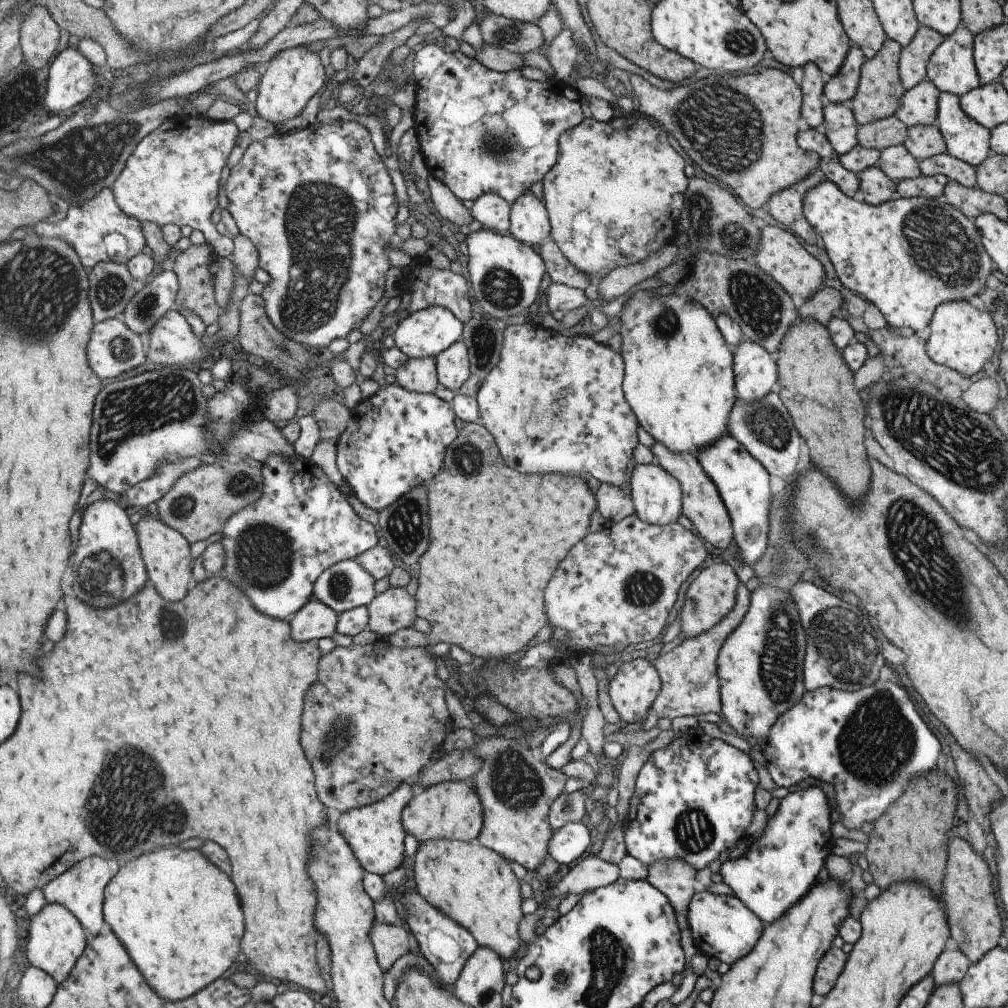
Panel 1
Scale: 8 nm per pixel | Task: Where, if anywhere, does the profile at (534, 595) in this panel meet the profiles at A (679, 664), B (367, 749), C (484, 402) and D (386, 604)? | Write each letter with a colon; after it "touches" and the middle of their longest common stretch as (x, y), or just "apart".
A: apart
B: touches (404, 646)
C: touches (518, 470)
D: touches (397, 629)

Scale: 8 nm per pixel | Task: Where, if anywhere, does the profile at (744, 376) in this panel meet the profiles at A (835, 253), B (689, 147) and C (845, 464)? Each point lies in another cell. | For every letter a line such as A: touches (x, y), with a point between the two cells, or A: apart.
A: apart
B: apart
C: touches (775, 372)

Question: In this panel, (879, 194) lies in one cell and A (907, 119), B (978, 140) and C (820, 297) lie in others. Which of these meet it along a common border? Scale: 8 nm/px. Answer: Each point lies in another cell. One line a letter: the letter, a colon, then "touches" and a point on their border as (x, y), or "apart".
A: apart
B: apart
C: apart

